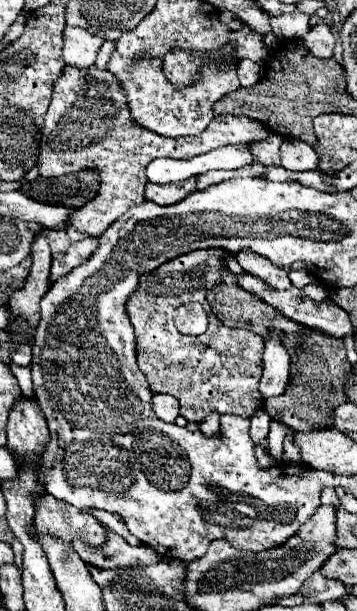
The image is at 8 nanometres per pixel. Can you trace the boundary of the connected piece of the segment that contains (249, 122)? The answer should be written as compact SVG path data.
M66 66L54 84L52 104L44 118L38 172L44 178L64 176L80 170L94 170L100 176L97 196L83 207L74 209L69 222L60 225L60 229L72 227L88 236L100 238L100 234L104 234L104 230L108 230L108 226L112 226L112 222L116 222L116 218L120 218L128 208L146 200L144 184L148 178L144 170L154 158L168 156L188 160L220 146L264 140L268 136L270 128L246 116L216 116L208 130L204 130L200 136L190 136L190 140L152 134L130 120L116 76L94 66L86 70Z

